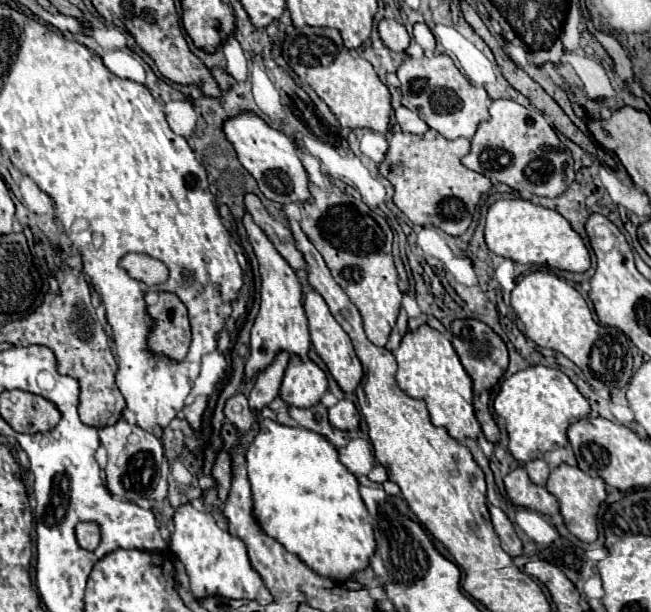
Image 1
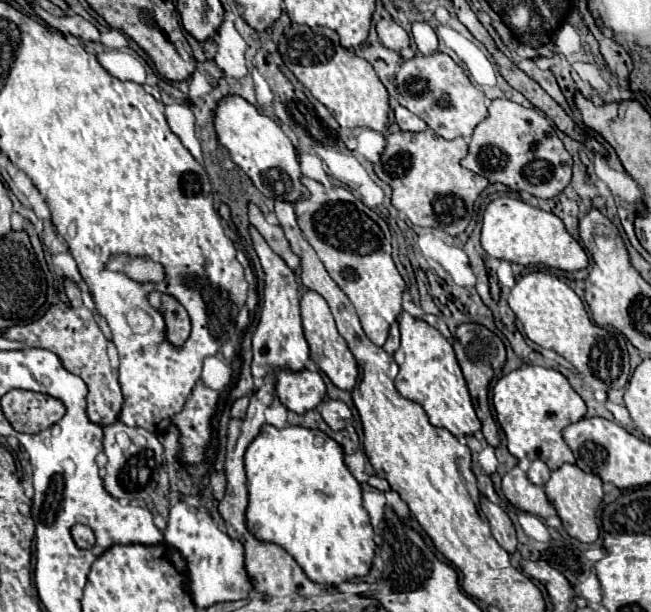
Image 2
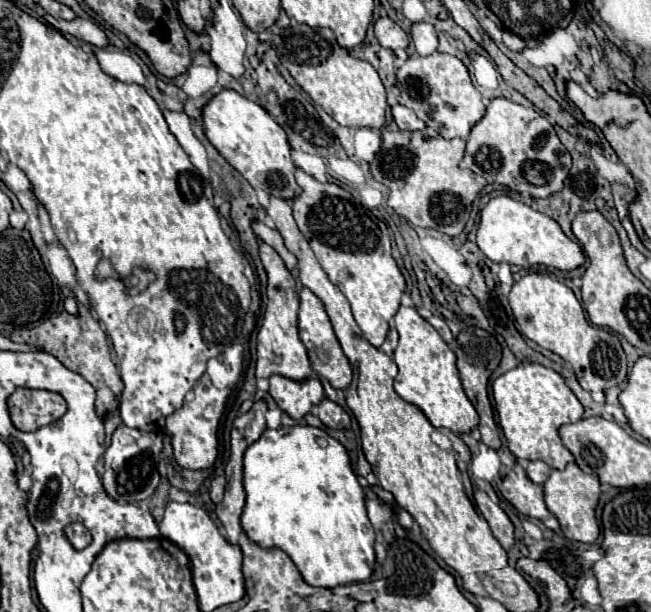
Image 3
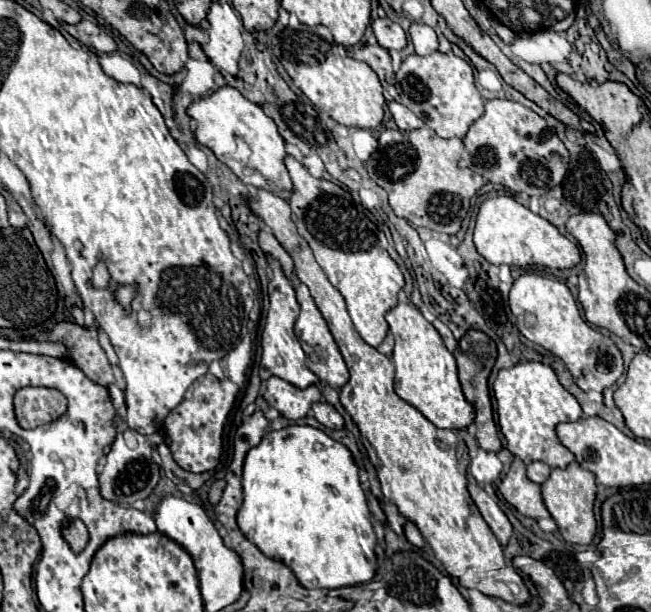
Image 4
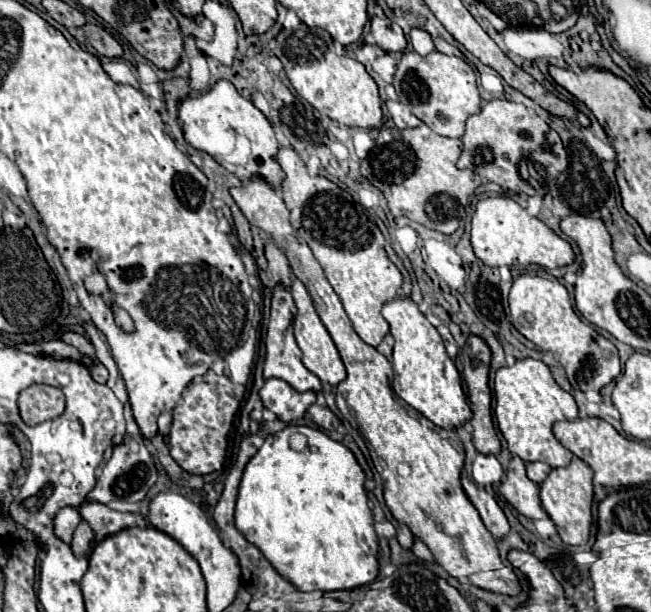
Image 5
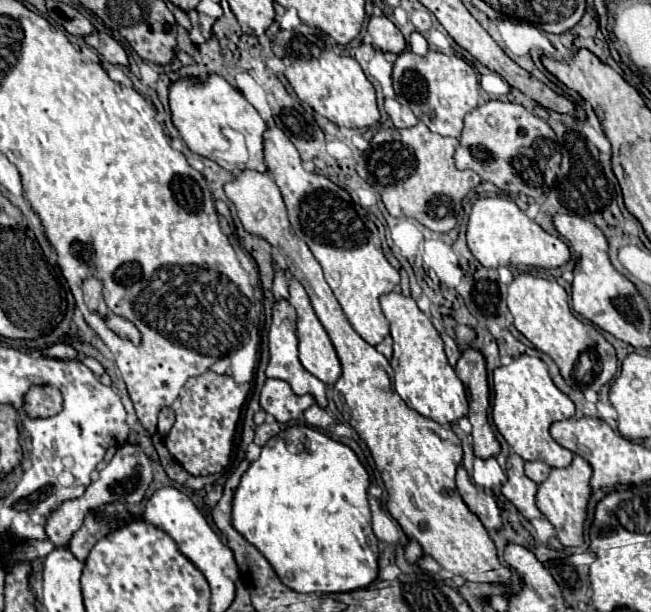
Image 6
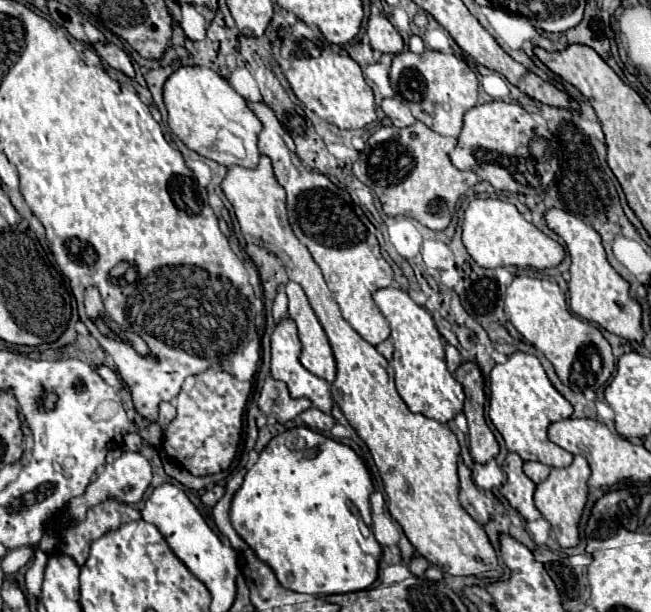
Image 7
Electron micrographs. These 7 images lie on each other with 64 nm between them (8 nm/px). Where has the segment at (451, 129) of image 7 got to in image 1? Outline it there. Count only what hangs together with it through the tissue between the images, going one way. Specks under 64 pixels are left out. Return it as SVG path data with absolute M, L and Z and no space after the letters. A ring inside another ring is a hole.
M446 54L424 56L420 60L406 60L398 68L398 80L402 90L402 104L418 114L432 130L440 132L444 138L472 138L478 124L490 118L488 114L488 94L480 86L472 86L466 76L454 66L452 58Z

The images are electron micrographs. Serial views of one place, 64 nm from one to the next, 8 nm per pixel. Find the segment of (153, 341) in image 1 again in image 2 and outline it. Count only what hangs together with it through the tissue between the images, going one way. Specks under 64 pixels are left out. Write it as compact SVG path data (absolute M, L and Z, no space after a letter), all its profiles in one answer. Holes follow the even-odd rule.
M166 294L162 296L160 310L166 318L170 342L174 342L176 346L182 346L182 342L186 342L186 338L190 336L190 318L188 318L186 310L182 306L178 306L178 302L174 302L174 298L170 298Z

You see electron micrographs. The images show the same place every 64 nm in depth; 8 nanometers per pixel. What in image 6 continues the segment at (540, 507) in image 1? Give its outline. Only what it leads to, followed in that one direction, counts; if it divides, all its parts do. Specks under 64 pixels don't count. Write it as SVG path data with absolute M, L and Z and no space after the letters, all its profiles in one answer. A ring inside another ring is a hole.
M510 454L510 458L506 460L506 474L508 480L502 486L502 494L516 506L516 510L526 520L544 518L534 500L538 486L524 474L524 460L518 454Z

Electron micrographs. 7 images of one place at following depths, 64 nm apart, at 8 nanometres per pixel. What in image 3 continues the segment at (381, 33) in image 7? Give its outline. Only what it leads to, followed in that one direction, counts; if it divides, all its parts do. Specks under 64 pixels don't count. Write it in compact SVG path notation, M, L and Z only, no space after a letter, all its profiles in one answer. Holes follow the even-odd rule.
M378 18L374 22L374 32L376 32L378 42L388 50L396 50L396 48L406 48L408 46L406 32L390 18Z

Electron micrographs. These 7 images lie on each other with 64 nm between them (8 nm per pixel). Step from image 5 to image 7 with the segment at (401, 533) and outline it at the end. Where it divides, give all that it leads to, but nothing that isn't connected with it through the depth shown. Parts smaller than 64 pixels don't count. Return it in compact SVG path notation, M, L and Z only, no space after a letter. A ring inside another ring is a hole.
M417 553L416 556L412 558L409 564L411 572L415 576L418 576L418 578L422 578L424 576L428 566L429 566L428 561Z

